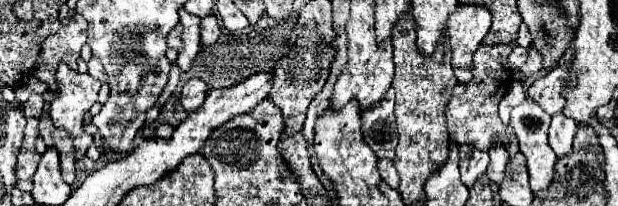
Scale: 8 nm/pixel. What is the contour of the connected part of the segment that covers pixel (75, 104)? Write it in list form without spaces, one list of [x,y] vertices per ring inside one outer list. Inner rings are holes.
[[[61,62],[59,70],[57,70],[57,82],[61,84],[61,88],[59,88],[57,98],[55,98],[55,100],[51,102],[51,106],[49,106],[49,116],[51,116],[51,120],[53,120],[53,124],[55,124],[57,128],[63,128],[63,130],[69,132],[69,136],[71,136],[71,140],[73,140],[73,148],[75,148],[75,160],[79,162],[79,160],[85,156],[89,144],[93,142],[93,136],[85,132],[83,116],[85,116],[85,114],[89,112],[89,108],[97,102],[97,94],[99,94],[101,82],[95,80],[95,78],[91,78],[89,74],[73,72],[65,62]]]

